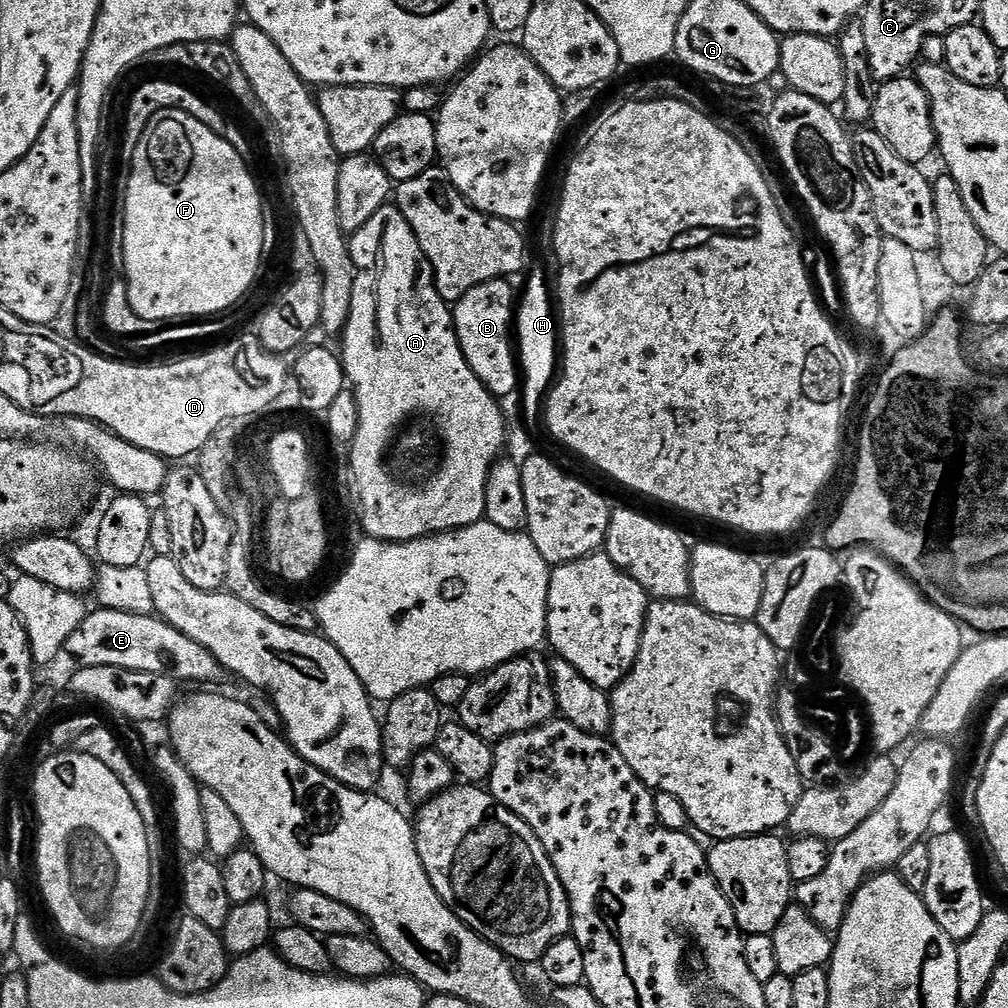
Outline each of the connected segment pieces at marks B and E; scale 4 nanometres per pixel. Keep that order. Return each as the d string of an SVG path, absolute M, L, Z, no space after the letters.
M507 279L491 280L482 286L474 286L460 300L455 301L452 308L452 323L456 326L456 337L462 346L462 354L474 370L474 374L489 388L492 395L505 398L516 388L516 374L518 378L518 356L514 351L514 313L518 308L518 296L512 293L512 288Z
M97 607L89 611L82 626L70 634L64 652L72 655L81 668L118 666L122 670L162 674L177 682L185 680L188 684L200 684L196 686L212 686L215 680L226 676L224 668L206 646L198 646L194 638L186 638L182 630L170 626L155 614L143 616Z

